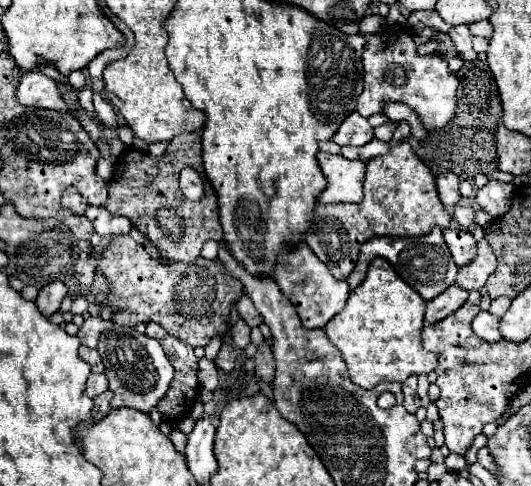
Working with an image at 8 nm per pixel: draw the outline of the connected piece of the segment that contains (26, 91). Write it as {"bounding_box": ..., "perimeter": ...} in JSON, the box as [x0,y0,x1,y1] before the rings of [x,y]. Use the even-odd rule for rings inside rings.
{"bounding_box":[17,73,69,111],"perimeter":[[[21,73],[21,81],[17,87],[17,99],[21,105],[33,105],[41,109],[53,109],[53,111],[69,111],[65,101],[61,101],[59,87],[53,79],[49,79],[43,73]]]}

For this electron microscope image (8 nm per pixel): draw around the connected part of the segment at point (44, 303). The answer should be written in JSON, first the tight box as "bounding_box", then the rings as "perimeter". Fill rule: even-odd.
{"bounding_box":[35,281,69,317],"perimeter":[[[53,281],[51,285],[45,285],[45,287],[39,291],[37,299],[35,299],[37,309],[41,311],[41,315],[51,317],[51,315],[59,309],[59,303],[63,301],[63,297],[65,297],[67,293],[69,293],[69,287],[67,287],[65,283],[61,283],[61,281]]]}

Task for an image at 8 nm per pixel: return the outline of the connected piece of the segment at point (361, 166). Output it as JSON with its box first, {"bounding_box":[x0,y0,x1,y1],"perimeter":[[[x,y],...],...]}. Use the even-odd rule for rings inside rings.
{"bounding_box":[317,153,365,203],"perimeter":[[[317,153],[319,167],[327,179],[327,189],[321,193],[321,203],[359,203],[363,199],[365,163],[349,161],[343,155]]]}

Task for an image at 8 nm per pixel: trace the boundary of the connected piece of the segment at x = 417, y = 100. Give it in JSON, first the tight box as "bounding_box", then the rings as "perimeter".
{"bounding_box":[357,29,459,131],"perimeter":[[[383,29],[381,33],[365,35],[367,51],[363,53],[365,87],[357,99],[357,111],[363,117],[381,113],[381,101],[399,101],[409,105],[421,119],[427,131],[439,131],[445,127],[457,109],[459,81],[447,69],[443,55],[417,55],[417,47],[405,29]]]}

